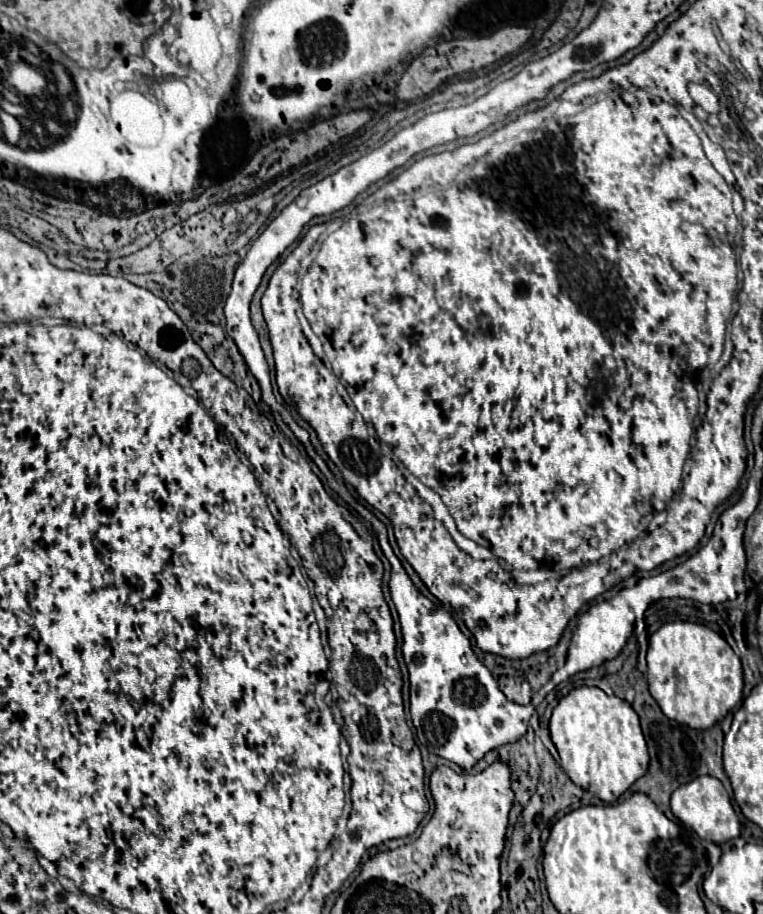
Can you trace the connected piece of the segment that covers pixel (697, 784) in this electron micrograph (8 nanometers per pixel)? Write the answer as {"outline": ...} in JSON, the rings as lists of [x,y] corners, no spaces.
{"outline":[[[699,776],[689,784],[679,786],[671,796],[671,810],[679,822],[695,830],[697,836],[703,840],[723,844],[739,836],[739,818],[731,806],[731,798],[723,788],[723,784],[713,776]]]}

